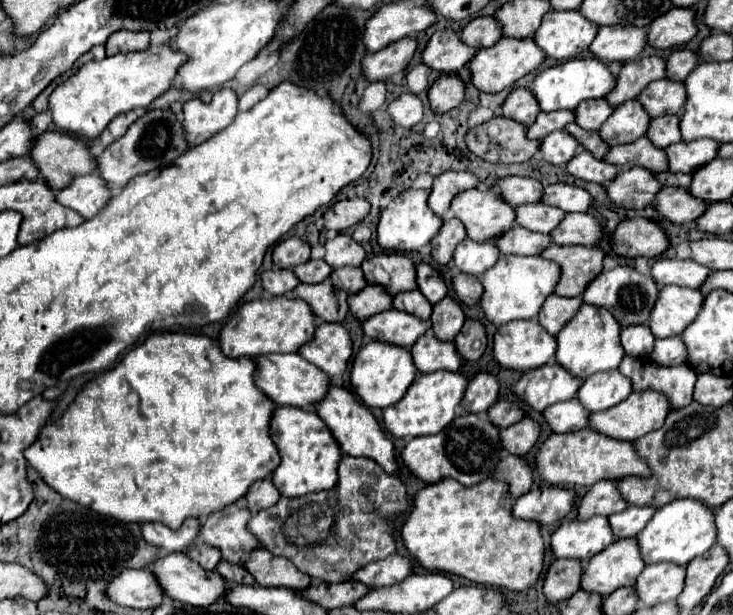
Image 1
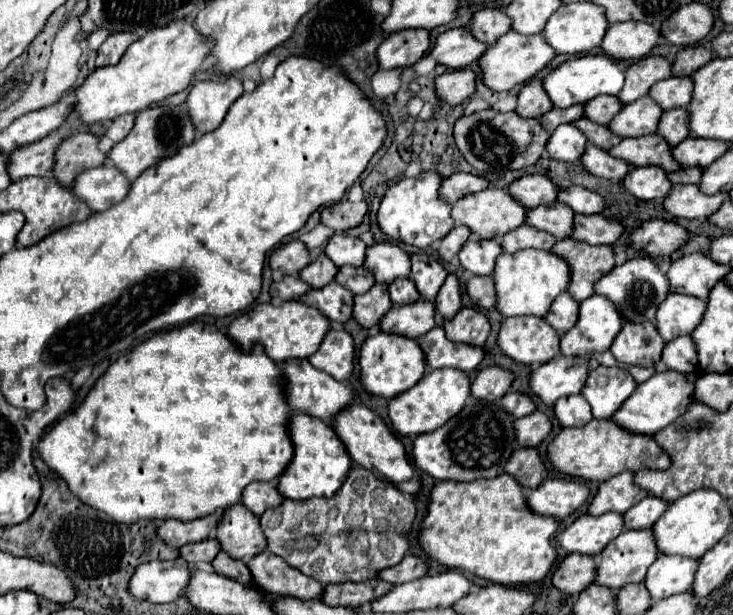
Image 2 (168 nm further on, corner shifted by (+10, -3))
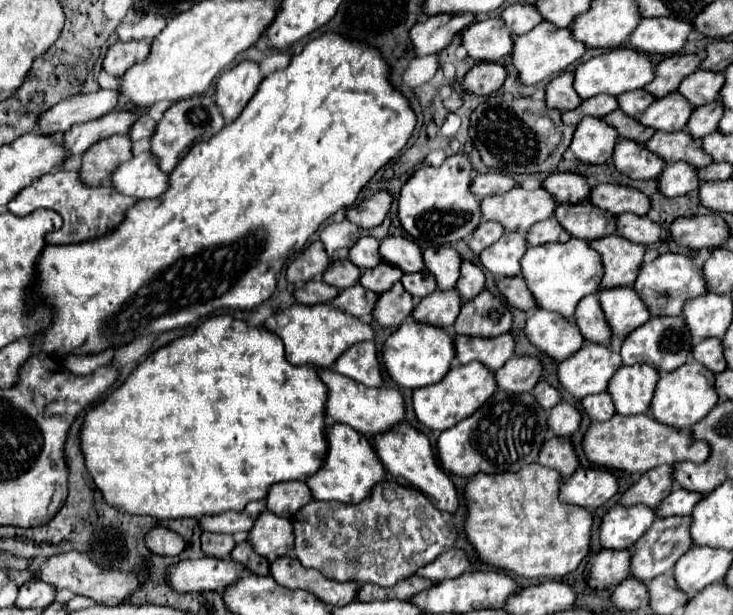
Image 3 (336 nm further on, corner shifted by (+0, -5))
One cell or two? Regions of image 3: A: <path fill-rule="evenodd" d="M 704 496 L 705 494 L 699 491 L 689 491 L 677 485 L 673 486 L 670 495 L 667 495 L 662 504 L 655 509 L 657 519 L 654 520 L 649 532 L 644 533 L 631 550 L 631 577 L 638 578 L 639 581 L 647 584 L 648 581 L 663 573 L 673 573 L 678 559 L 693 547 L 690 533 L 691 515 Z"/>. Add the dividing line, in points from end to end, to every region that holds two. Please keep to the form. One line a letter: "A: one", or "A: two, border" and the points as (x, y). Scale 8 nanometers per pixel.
A: two, border (690, 516), (686, 514), (657, 517)

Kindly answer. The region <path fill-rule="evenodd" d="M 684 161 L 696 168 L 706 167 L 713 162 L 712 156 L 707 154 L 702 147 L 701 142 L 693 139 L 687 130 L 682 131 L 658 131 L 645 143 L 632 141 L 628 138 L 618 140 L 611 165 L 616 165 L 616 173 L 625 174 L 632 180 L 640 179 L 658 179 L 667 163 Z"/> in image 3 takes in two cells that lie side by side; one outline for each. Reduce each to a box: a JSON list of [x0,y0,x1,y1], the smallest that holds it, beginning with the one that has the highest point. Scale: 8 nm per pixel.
[[645,130,713,168],[611,138,667,180]]

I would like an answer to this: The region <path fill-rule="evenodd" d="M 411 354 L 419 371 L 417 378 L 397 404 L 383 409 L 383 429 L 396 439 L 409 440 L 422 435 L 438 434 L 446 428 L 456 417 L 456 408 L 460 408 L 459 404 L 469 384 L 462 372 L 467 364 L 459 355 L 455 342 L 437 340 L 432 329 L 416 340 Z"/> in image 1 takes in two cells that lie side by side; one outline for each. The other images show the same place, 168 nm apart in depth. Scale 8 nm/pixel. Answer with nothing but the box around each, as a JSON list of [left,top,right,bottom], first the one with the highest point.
[[411,329,467,374],[383,370,469,439]]

